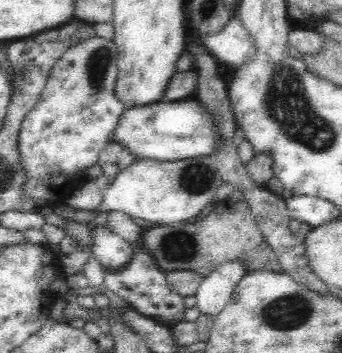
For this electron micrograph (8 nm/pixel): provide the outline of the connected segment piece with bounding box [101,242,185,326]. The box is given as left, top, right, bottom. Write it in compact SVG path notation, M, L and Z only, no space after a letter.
M140 242L133 248L134 254L130 258L130 262L118 270L104 268L103 283L104 288L107 288L120 298L124 298L130 304L130 308L138 310L138 312L152 317L158 322L172 326L176 324L184 312L183 296L175 294L165 279L165 272L162 271L155 262L153 255Z

